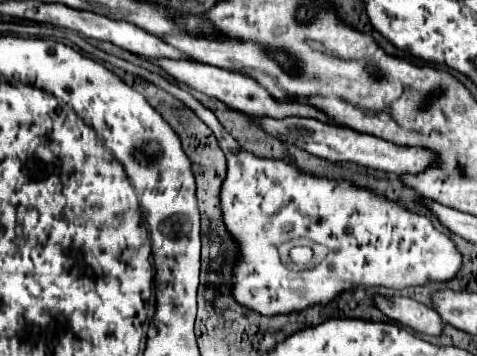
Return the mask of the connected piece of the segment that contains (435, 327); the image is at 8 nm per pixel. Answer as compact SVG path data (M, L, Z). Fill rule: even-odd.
M376 298L378 308L396 324L412 328L414 332L428 334L428 336L440 336L444 330L444 322L438 316L438 312L430 306L424 306L412 298Z

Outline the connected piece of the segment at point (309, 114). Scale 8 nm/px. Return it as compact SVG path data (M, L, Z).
M150 60L152 64L164 68L170 76L174 76L176 80L186 82L188 86L200 90L202 94L222 100L224 104L228 104L230 108L236 108L244 114L250 116L268 116L268 118L288 118L288 116L302 116L302 118L314 118L326 124L334 124L322 110L310 106L310 104L302 104L302 102L294 102L294 100L274 100L262 86L258 86L254 80L250 80L248 76L240 76L234 72L226 72L222 68L214 68L214 66L206 66L206 64L198 64L198 62L186 62L186 60Z

